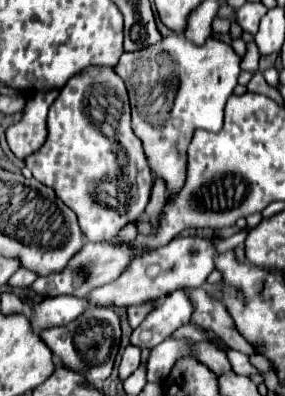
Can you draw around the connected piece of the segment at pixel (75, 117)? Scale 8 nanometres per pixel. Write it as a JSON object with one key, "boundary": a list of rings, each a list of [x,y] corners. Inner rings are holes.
{"boundary":[[[86,68],[86,72],[70,78],[64,90],[60,90],[60,96],[50,106],[46,126],[46,142],[40,150],[26,156],[24,164],[30,168],[36,180],[54,188],[58,198],[76,212],[80,230],[86,232],[84,236],[90,242],[114,242],[114,236],[128,222],[132,222],[144,212],[154,184],[154,176],[142,148],[142,140],[130,128],[130,104],[126,86],[112,68]],[[112,116],[116,118],[116,130],[112,134],[104,134],[100,126],[112,126]]]}

